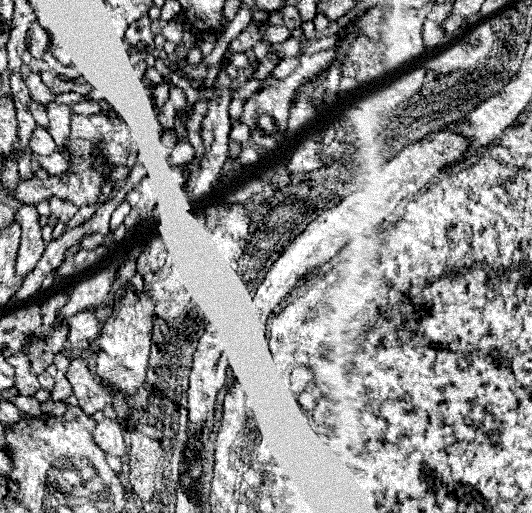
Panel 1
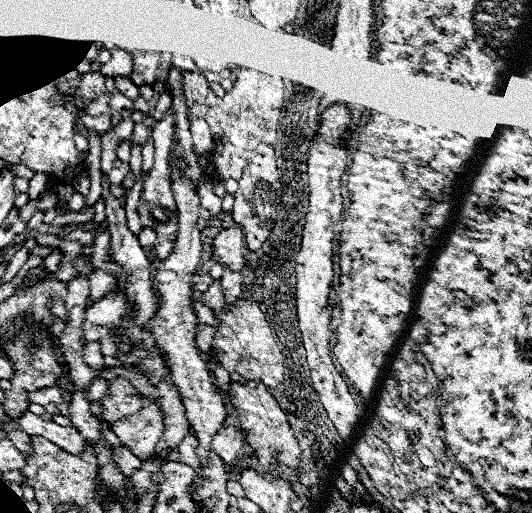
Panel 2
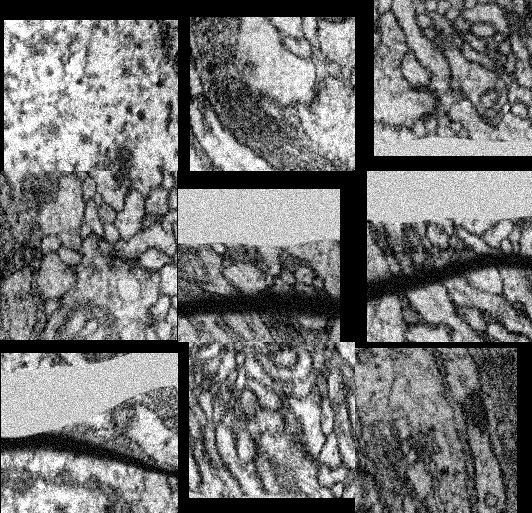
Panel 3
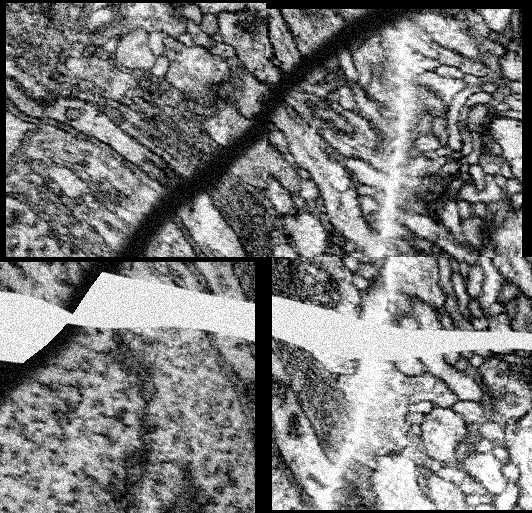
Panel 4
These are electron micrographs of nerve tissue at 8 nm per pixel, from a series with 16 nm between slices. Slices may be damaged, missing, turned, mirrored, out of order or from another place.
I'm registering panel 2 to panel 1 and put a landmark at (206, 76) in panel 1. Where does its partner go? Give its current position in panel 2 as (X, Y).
(95, 211)

